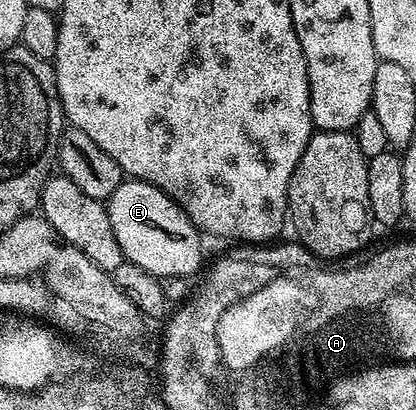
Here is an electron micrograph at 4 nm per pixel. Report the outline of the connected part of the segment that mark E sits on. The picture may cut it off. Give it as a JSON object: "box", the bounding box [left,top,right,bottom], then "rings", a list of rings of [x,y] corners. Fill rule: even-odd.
{"box":[108,179,203,278],"rings":[[[123,179],[122,184],[116,186],[116,190],[110,195],[108,211],[112,230],[116,234],[116,242],[120,242],[120,250],[129,263],[142,267],[159,278],[172,276],[190,278],[198,267],[199,269],[203,267],[200,260],[202,254],[198,251],[198,239],[200,239],[198,228],[176,201],[168,193],[161,192],[154,184],[146,180]]]}

